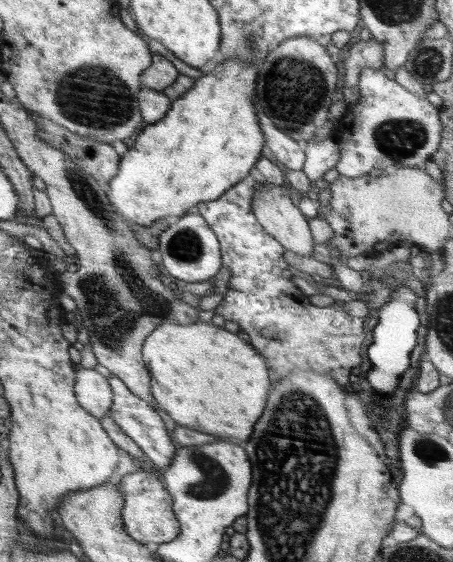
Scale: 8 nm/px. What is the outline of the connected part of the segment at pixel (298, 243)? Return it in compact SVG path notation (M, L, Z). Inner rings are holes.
M266 185L254 191L254 213L264 228L288 251L298 255L312 255L314 241L306 217L292 205L284 187Z

